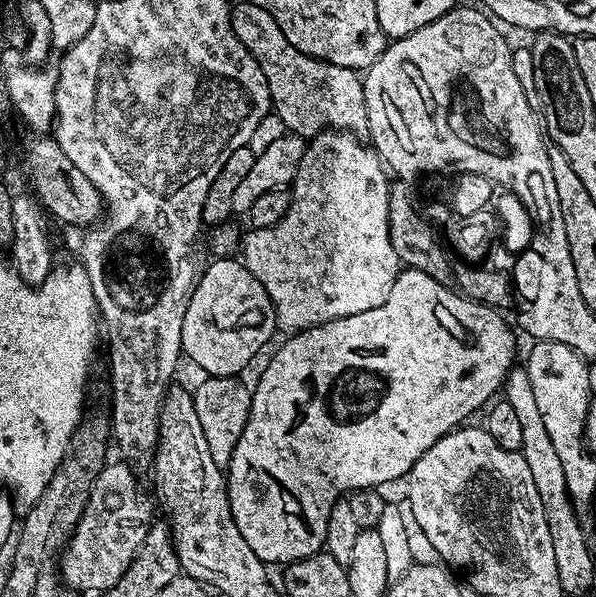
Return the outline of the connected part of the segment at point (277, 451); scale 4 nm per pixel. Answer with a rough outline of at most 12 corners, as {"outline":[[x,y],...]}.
{"outline":[[405,267],[290,334],[227,468],[266,565],[504,388],[500,310]]}

